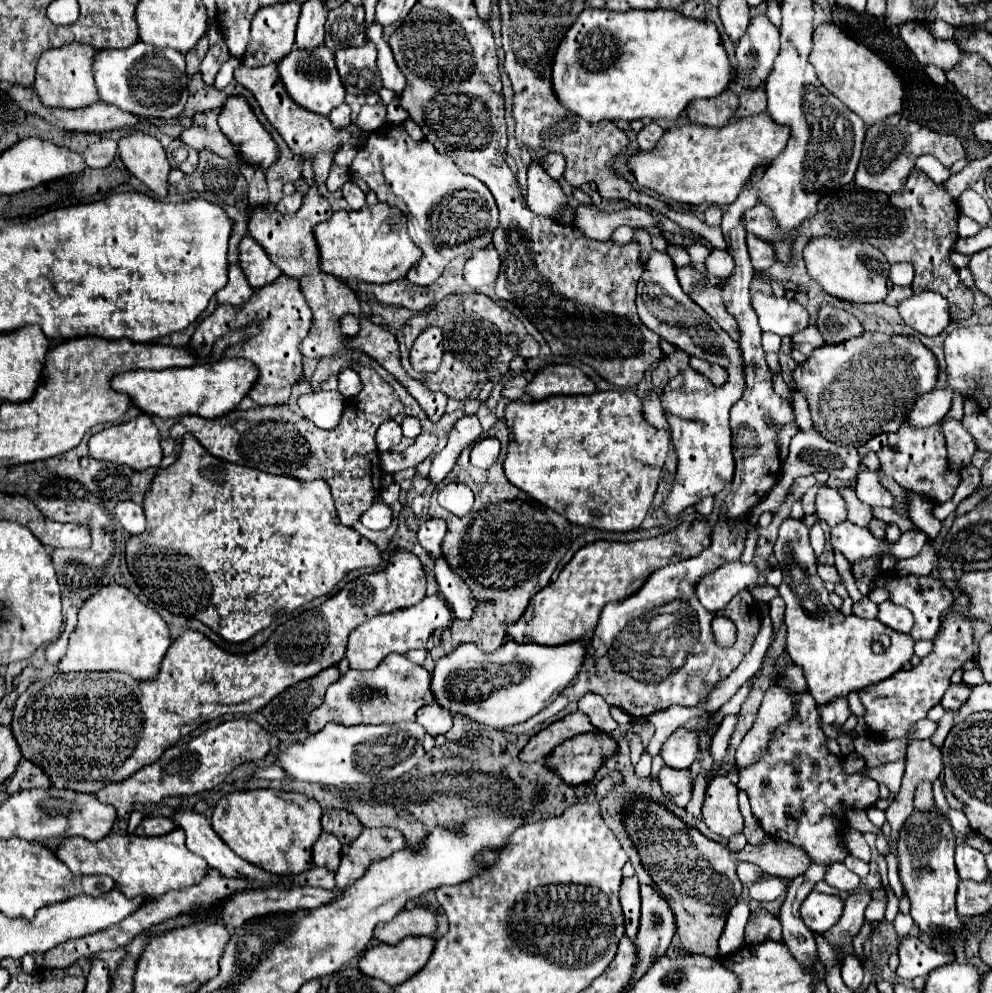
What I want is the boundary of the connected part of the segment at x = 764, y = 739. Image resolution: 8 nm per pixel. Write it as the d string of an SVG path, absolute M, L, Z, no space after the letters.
M770 686L764 694L762 706L754 718L752 728L742 738L740 746L736 748L736 766L748 768L756 760L760 760L768 752L768 742L772 738L772 732L794 718L794 702L780 686Z

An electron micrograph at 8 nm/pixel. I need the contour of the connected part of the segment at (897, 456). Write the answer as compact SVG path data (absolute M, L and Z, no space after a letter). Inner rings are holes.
M934 424L930 428L900 426L896 432L888 434L888 446L878 452L878 458L880 458L880 472L884 476L892 476L908 492L926 494L936 504L950 500L960 482L960 472L950 468L946 460L940 424Z

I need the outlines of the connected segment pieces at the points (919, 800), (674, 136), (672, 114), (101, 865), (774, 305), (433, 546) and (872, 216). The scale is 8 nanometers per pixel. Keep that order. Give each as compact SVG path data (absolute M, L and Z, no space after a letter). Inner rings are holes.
M920 782L916 796L914 796L914 808L916 810L932 810L934 808L934 796L932 796L932 784Z
M760 112L748 118L730 120L724 128L710 128L702 124L686 124L666 130L658 148L652 152L638 152L630 158L630 168L636 172L640 186L654 190L666 200L682 204L732 204L754 170L772 164L774 158L786 148L790 128L774 122L768 112Z
M586 8L568 28L552 62L552 88L558 102L580 118L598 124L604 120L676 120L694 98L712 98L732 82L732 66L714 24L688 18L676 10L594 10Z
M180 828L164 836L136 836L136 834L112 832L104 836L104 840L96 840L96 842L84 840L80 836L72 836L70 840L60 842L60 846L56 848L56 856L70 868L72 874L110 876L128 898L138 894L156 898L168 890L194 886L208 872L206 860L192 854L186 848L184 832Z
M756 292L750 298L756 316L760 318L760 328L776 332L778 336L792 336L808 326L808 312L802 304L790 298L776 298L774 294Z
M430 518L426 522L420 522L418 528L418 542L422 548L432 556L442 556L442 538L446 534L446 522L440 518Z
M914 168L904 188L896 194L862 190L854 182L836 192L828 192L818 204L818 214L800 226L796 236L844 236L848 240L864 240L878 248L888 262L910 262L916 270L916 282L912 282L914 292L940 292L950 304L952 322L958 322L972 314L972 292L960 282L956 268L948 260L954 240L958 238L956 222L956 202L942 184L934 184L922 170Z

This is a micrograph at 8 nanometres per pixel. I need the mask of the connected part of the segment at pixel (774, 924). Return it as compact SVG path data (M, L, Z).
M752 910L746 924L746 944L762 944L766 940L782 942L782 924L768 910Z

